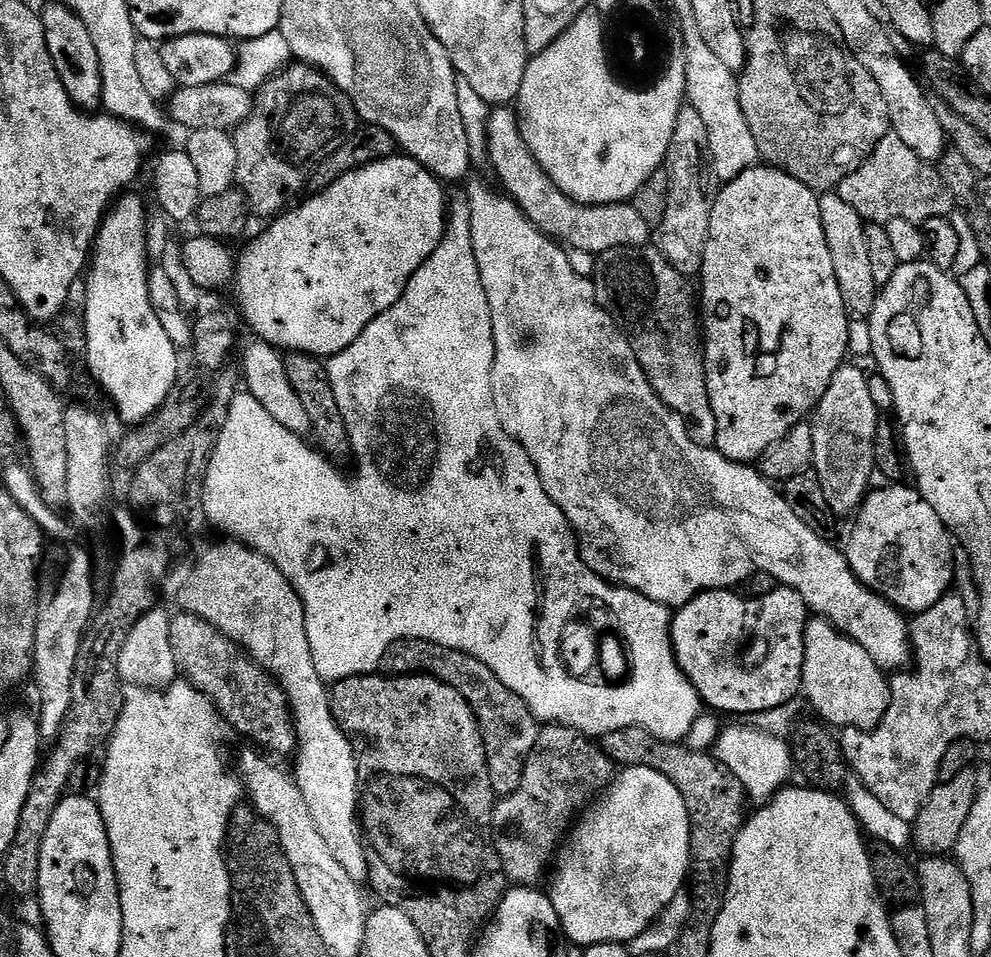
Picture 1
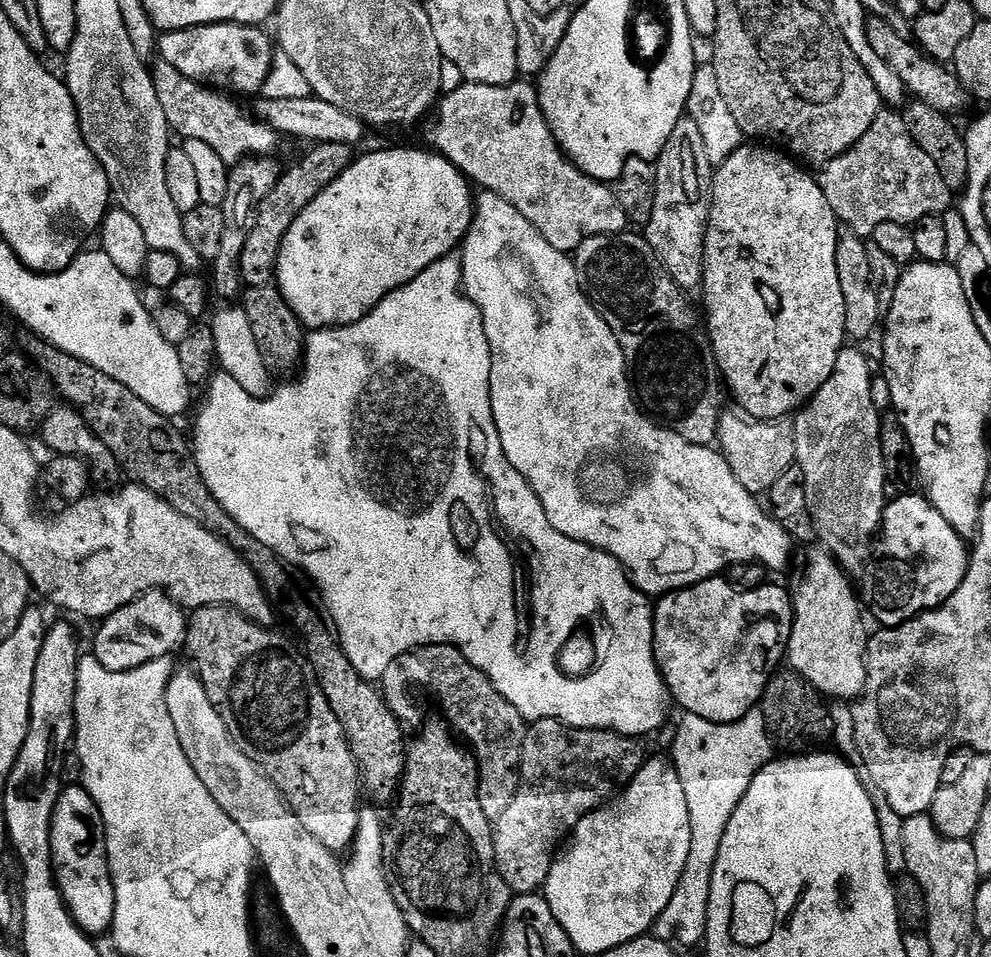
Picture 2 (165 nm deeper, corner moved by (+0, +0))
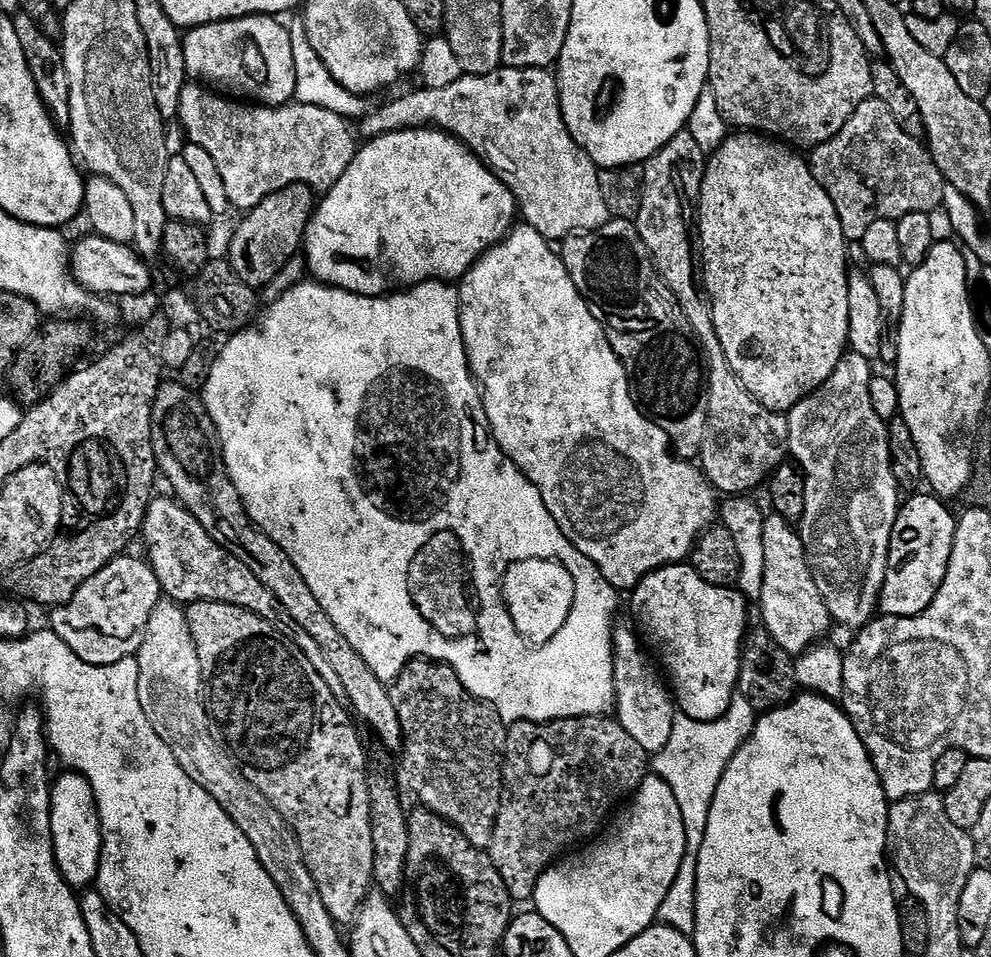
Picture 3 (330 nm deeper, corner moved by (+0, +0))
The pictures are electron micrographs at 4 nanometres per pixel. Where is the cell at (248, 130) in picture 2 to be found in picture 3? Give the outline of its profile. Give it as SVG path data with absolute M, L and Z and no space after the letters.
M195 82L185 83L182 90L179 120L187 139L214 158L233 209L254 208L267 195L292 183L304 183L323 194L346 174L346 166L358 151L358 136L353 125L348 125L349 117L299 102L279 106L237 102Z

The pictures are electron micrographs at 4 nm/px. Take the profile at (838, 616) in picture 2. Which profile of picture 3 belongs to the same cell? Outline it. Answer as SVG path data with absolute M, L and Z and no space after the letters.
M772 514L765 519L762 530L762 550L766 550L766 574L762 574L762 594L758 597L760 612L764 615L763 627L768 633L790 654L801 654L812 645L823 641L828 632L828 627L833 627L834 621L828 613L824 595L816 585L816 576L812 567L808 565L808 556L804 552L804 543L799 531L793 525L787 524L781 516Z

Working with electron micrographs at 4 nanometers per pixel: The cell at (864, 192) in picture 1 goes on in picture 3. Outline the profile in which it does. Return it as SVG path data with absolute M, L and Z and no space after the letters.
M875 98L862 102L862 106L850 114L850 122L846 122L830 142L811 149L810 167L822 190L830 194L830 202L834 202L834 210L838 210L838 222L842 222L848 242L859 242L866 234L866 226L874 222L898 221L906 214L929 213L944 203L946 181L927 147L896 121L886 102Z

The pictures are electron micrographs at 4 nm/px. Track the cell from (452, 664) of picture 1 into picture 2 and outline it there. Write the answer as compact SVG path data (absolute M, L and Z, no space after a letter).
M427 644L394 658L394 662L386 666L382 677L384 700L401 725L419 725L420 712L412 705L408 688L425 688L440 699L448 715L447 723L472 743L470 748L480 769L480 801L486 818L494 822L506 814L506 806L516 797L520 759L529 729L524 715L514 710L514 706L498 694L494 682L490 682L490 678L486 678L486 674L473 666L453 644Z

